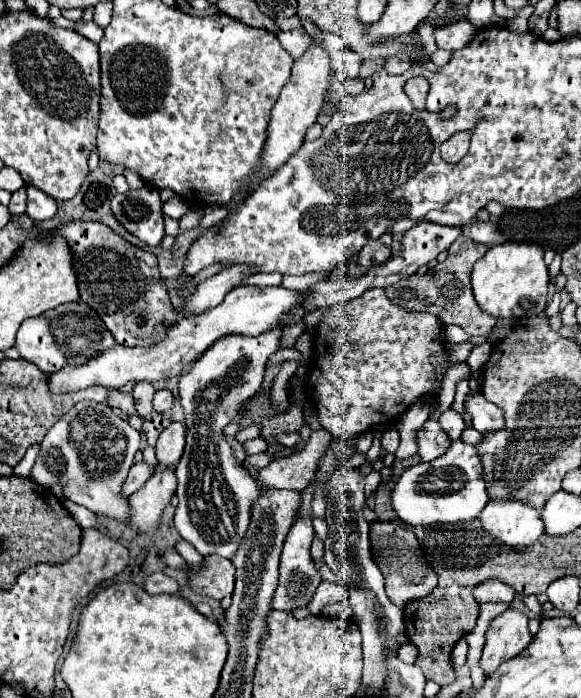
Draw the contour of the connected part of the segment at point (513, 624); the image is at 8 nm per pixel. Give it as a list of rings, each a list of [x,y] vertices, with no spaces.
[[[506,610],[490,624],[486,632],[486,646],[480,658],[480,668],[484,676],[490,676],[504,662],[512,660],[516,654],[522,654],[532,642],[528,630],[528,616],[518,610]]]

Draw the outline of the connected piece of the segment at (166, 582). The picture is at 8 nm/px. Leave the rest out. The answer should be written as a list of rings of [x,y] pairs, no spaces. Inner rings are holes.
[[[154,572],[154,574],[150,574],[146,578],[144,590],[150,596],[156,596],[156,594],[176,594],[178,592],[178,584],[176,584],[176,580],[172,580],[164,572]]]

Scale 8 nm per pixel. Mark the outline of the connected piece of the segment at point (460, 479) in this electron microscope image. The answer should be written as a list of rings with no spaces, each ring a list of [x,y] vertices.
[[[448,410],[440,418],[440,426],[450,434],[450,450],[432,462],[418,462],[408,466],[400,478],[394,482],[392,508],[406,526],[432,526],[432,524],[456,524],[476,518],[486,506],[486,482],[482,478],[482,464],[476,448],[464,444],[460,434],[464,430],[464,420],[454,410]]]

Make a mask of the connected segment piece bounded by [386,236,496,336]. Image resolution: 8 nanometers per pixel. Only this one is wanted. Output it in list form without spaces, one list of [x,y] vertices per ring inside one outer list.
[[[460,236],[452,246],[450,254],[444,262],[440,262],[436,268],[426,272],[424,276],[408,276],[398,280],[392,286],[386,286],[386,294],[392,304],[404,308],[404,310],[414,310],[414,312],[430,312],[436,314],[444,324],[458,324],[464,332],[470,336],[486,336],[490,334],[492,326],[496,324],[494,318],[490,318],[486,312],[482,312],[476,306],[472,286],[470,286],[470,270],[478,258],[486,254],[486,246],[472,242],[466,236]]]

